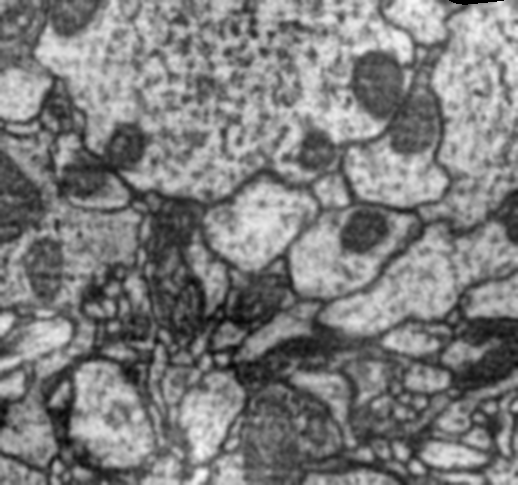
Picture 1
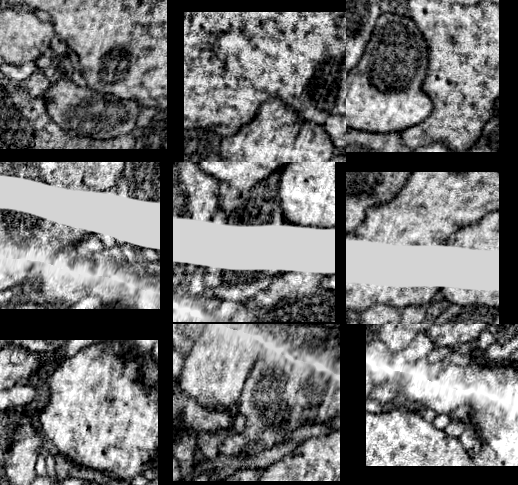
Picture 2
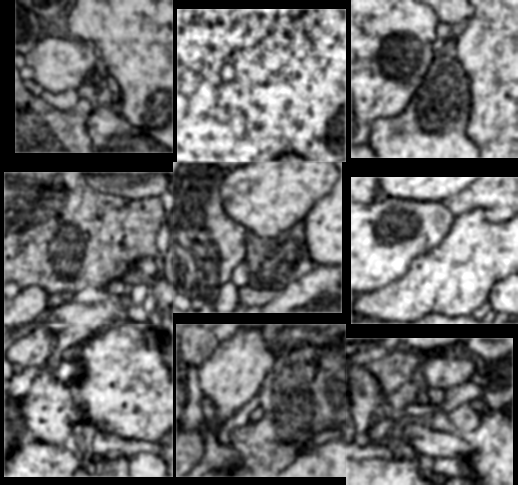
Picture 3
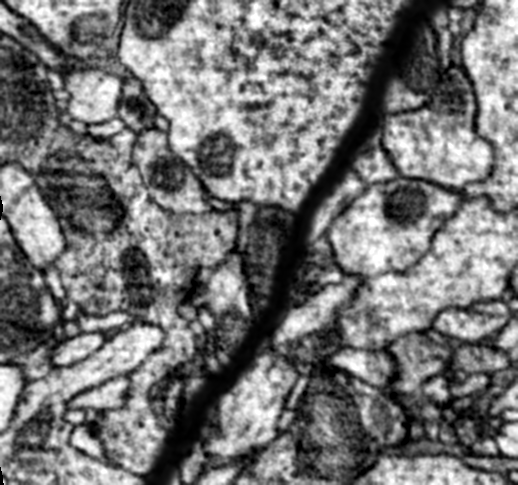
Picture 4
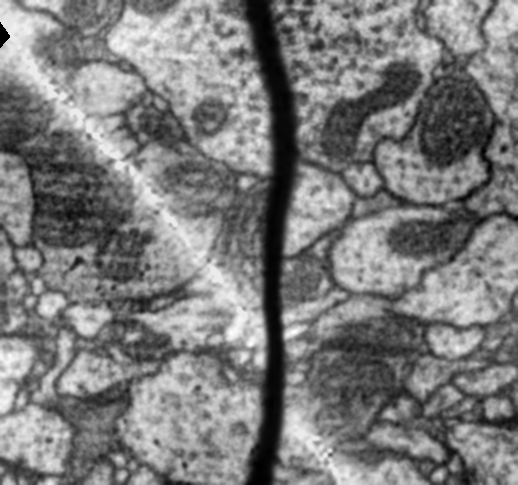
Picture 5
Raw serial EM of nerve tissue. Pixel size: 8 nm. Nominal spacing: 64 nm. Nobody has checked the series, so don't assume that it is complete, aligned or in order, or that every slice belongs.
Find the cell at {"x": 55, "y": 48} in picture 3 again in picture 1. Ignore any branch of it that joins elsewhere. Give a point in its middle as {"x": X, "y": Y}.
{"x": 16, "y": 95}

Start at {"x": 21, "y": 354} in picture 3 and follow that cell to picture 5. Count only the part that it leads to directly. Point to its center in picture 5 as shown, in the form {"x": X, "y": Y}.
{"x": 92, "y": 373}

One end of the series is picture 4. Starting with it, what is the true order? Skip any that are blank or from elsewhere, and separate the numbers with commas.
4, 1, 3, 2, 5

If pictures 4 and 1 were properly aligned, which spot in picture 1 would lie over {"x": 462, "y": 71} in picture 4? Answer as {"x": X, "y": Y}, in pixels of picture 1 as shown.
{"x": 425, "y": 105}

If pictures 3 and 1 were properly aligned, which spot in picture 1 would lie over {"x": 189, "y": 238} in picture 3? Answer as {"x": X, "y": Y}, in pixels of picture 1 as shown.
{"x": 176, "y": 269}

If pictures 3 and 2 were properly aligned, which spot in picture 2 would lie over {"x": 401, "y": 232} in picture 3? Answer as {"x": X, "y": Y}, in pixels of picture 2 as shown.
{"x": 351, "y": 184}

